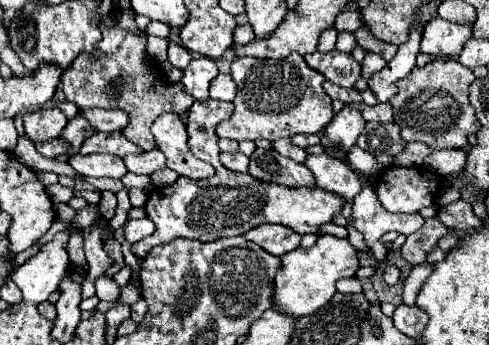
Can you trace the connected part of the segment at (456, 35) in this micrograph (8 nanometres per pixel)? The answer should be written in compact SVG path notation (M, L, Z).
M433 17L421 39L421 53L433 59L459 59L461 47L471 39L471 25L457 25L441 17Z

